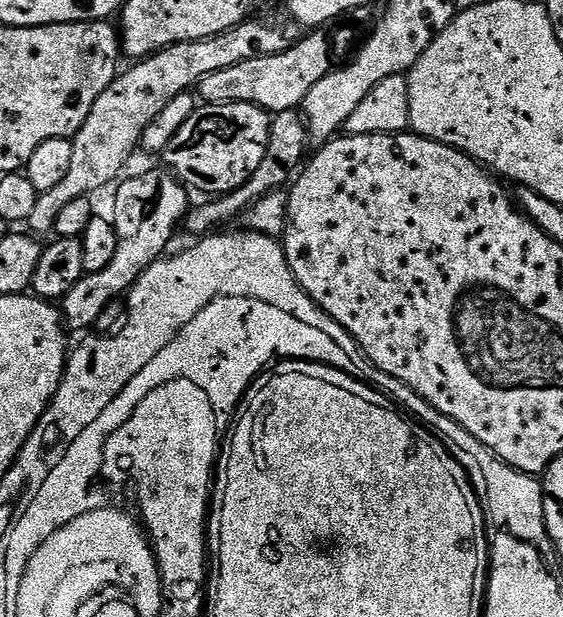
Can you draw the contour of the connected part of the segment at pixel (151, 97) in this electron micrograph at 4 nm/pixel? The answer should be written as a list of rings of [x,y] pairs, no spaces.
[[[250,18],[244,24],[235,26],[218,36],[202,40],[188,40],[161,48],[153,55],[145,57],[144,60],[136,61],[132,65],[134,68],[129,68],[126,72],[124,69],[113,79],[111,86],[107,86],[107,90],[103,90],[103,94],[99,94],[99,98],[95,98],[95,106],[91,106],[91,114],[87,114],[87,122],[83,122],[81,129],[71,138],[73,141],[71,170],[67,170],[67,178],[63,178],[63,182],[59,182],[59,186],[38,195],[35,210],[31,210],[31,218],[27,221],[28,231],[34,237],[45,238],[48,232],[52,233],[56,229],[59,213],[69,203],[75,202],[75,198],[92,197],[93,192],[99,191],[100,188],[105,188],[108,184],[116,185],[121,180],[121,171],[127,163],[127,158],[130,158],[131,154],[141,147],[143,130],[147,130],[147,126],[151,126],[151,122],[155,122],[155,118],[159,118],[159,113],[166,108],[167,102],[171,102],[171,98],[179,98],[179,94],[196,89],[201,80],[207,78],[207,74],[228,70],[231,66],[239,66],[240,63],[249,62],[251,59],[283,55],[285,51],[291,50],[297,44],[299,28],[296,23],[264,24],[263,21],[257,19]]]

